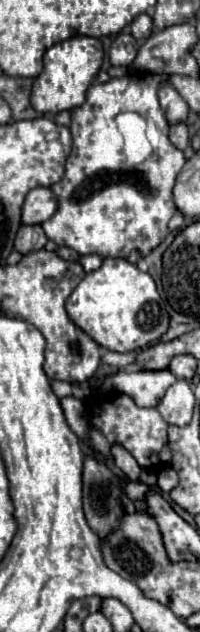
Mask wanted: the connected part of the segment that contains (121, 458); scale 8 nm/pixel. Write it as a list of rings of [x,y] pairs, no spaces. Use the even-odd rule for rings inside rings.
[[[112,445],[112,447],[110,447],[110,453],[112,453],[112,457],[114,457],[114,463],[126,473],[128,479],[140,477],[140,467],[138,467],[136,459],[134,459],[122,445]]]

